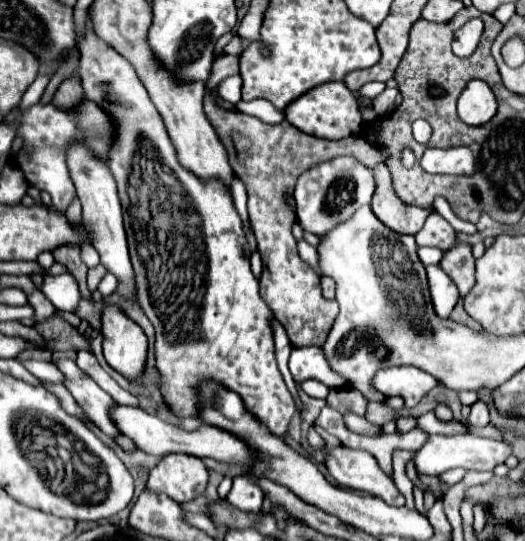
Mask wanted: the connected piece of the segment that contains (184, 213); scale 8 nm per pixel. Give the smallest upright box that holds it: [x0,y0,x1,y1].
[77,22,297,436]

